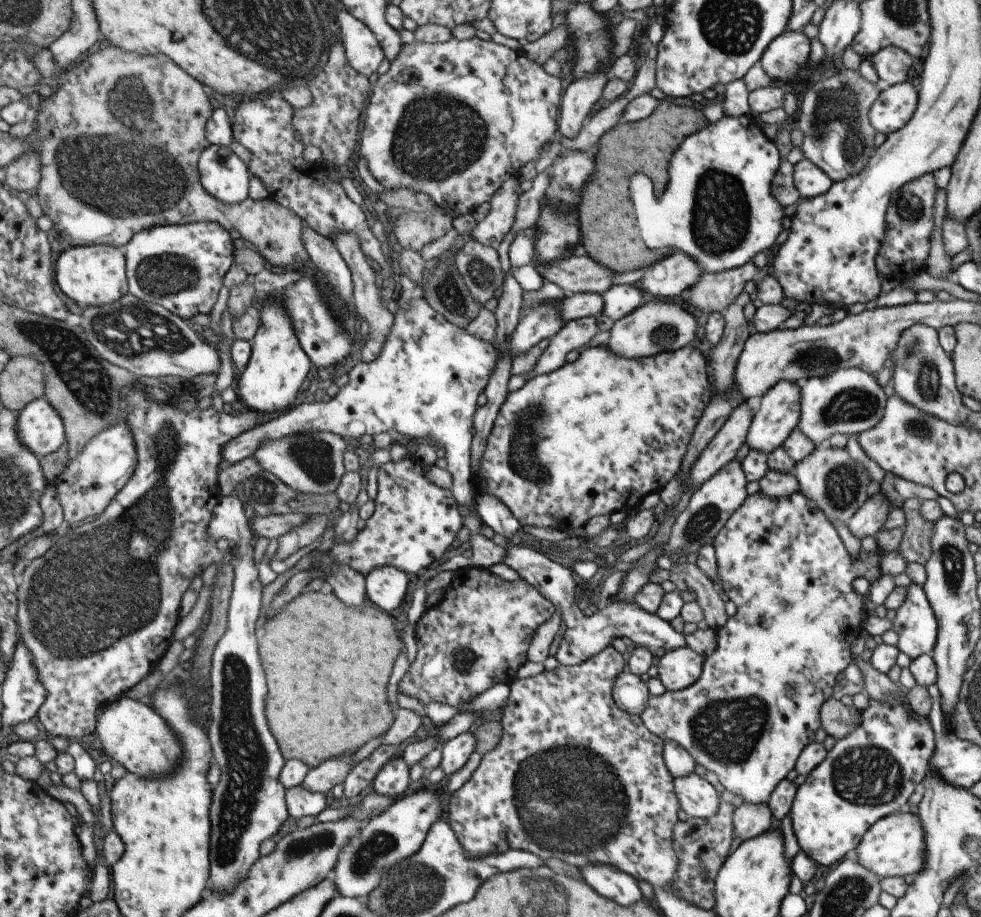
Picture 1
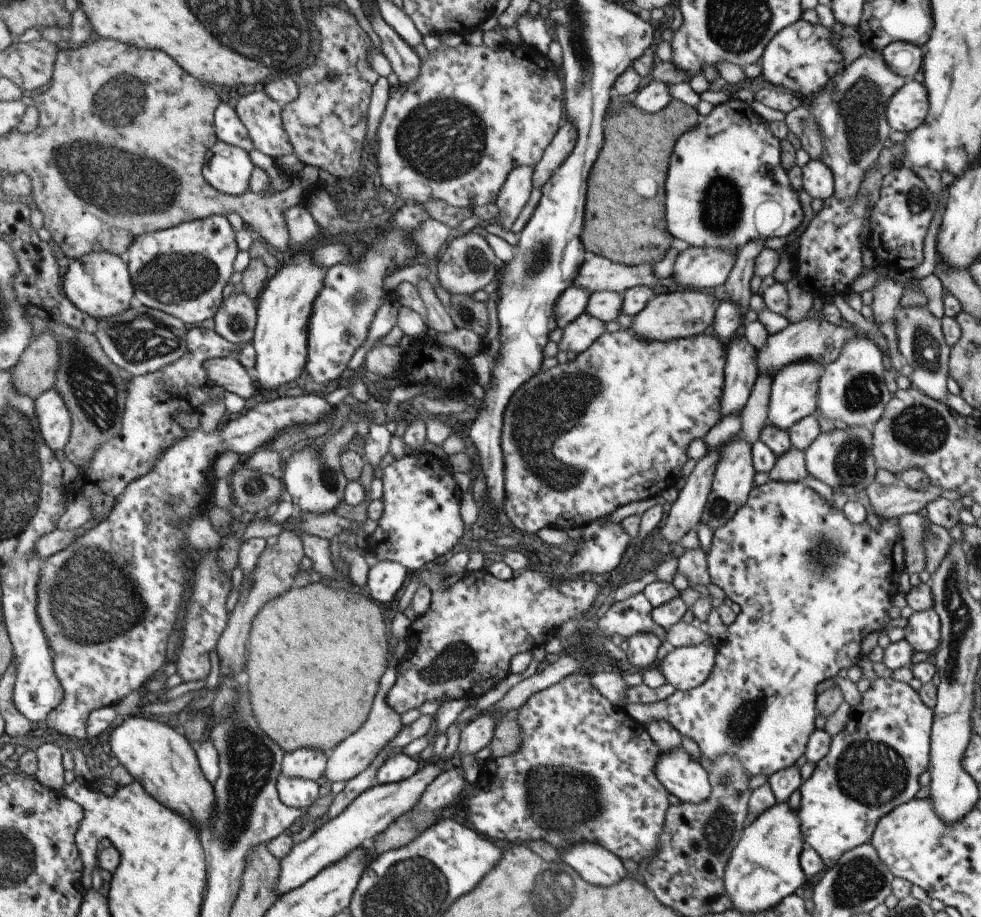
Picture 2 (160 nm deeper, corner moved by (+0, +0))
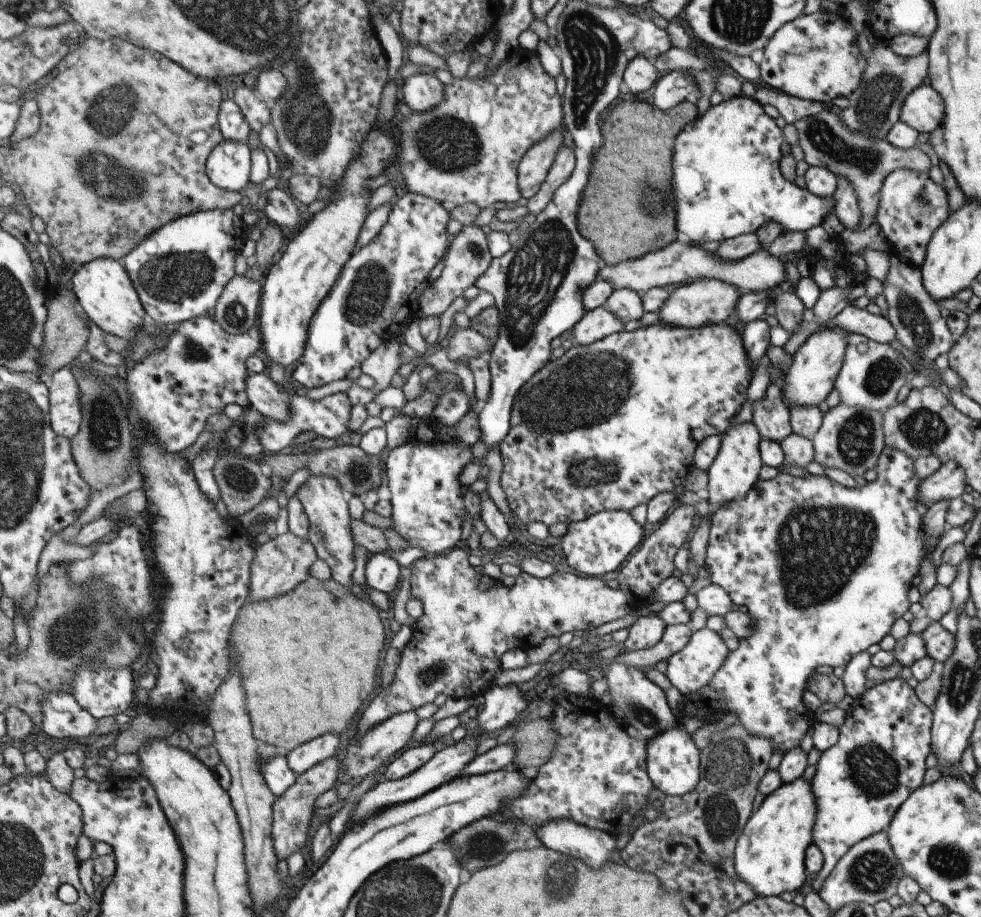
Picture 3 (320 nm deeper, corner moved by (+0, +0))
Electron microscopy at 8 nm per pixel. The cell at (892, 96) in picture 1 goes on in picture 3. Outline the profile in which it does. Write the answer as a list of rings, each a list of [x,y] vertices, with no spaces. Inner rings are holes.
[[[921,84],[905,97],[898,120],[908,124],[918,133],[930,133],[939,128],[943,112],[943,102],[937,92]]]

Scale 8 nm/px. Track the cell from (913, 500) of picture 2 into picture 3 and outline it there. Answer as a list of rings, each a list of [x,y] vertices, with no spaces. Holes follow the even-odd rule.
[[[944,462],[933,474],[920,480],[918,501],[931,506],[938,500],[959,498],[965,485],[964,470],[957,463]]]

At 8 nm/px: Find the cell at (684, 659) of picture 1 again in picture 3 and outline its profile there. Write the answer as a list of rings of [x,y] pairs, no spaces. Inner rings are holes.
[[[707,627],[692,630],[689,642],[679,652],[672,654],[666,663],[665,676],[683,697],[691,695],[712,681],[715,671],[723,664],[729,650],[715,631]]]

